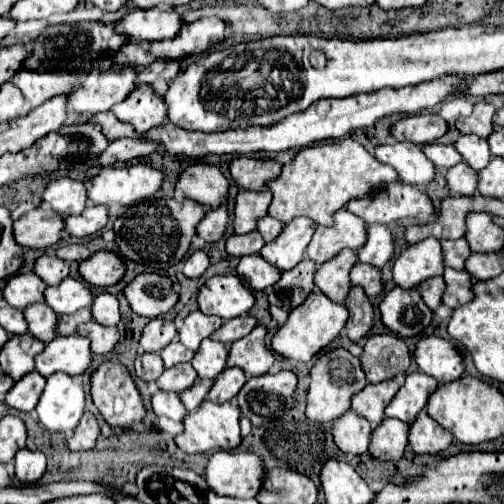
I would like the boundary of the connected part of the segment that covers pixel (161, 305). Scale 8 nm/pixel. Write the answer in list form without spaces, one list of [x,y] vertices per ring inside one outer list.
[[[138,274],[124,290],[132,310],[140,316],[148,316],[148,318],[158,318],[166,312],[170,312],[174,308],[174,304],[178,302],[178,294],[172,288],[172,280],[168,276],[160,276],[160,274]]]

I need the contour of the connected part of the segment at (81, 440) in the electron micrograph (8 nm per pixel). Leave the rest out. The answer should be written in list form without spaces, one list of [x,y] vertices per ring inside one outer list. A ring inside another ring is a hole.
[[[86,412],[78,424],[78,428],[74,430],[74,436],[68,440],[68,448],[70,450],[90,450],[96,446],[100,434],[100,426],[96,422],[96,416],[92,412]]]

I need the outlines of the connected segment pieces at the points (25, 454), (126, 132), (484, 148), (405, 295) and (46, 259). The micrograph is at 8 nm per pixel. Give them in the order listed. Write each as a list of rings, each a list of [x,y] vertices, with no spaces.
[[[20,450],[16,454],[16,478],[20,484],[36,484],[46,472],[46,456],[40,450]]]
[[[102,112],[102,116],[96,116],[94,122],[102,124],[102,130],[106,132],[106,136],[110,136],[112,140],[122,138],[122,136],[134,136],[134,128],[130,128],[130,124],[122,124],[112,112]]]
[[[468,134],[468,136],[460,136],[454,146],[456,146],[456,150],[462,154],[464,162],[468,162],[468,164],[470,164],[474,170],[478,170],[478,172],[480,172],[482,168],[486,168],[488,162],[492,160],[490,146],[488,146],[488,140],[486,140],[486,138]]]
[[[394,288],[380,304],[382,322],[398,336],[412,338],[422,334],[432,322],[432,310],[426,308],[418,290]]]
[[[44,254],[36,260],[36,266],[34,266],[34,272],[48,284],[48,286],[56,286],[60,284],[64,278],[68,278],[70,274],[70,266],[60,260],[58,256],[54,254]]]

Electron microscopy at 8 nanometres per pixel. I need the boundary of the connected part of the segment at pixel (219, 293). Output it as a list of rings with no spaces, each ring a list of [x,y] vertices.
[[[212,276],[198,294],[200,310],[224,320],[248,314],[254,302],[254,292],[238,276]]]

